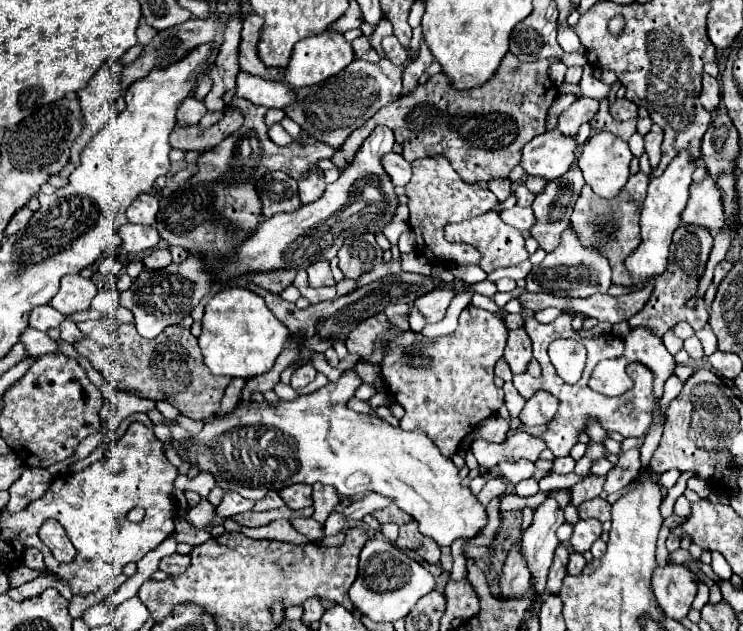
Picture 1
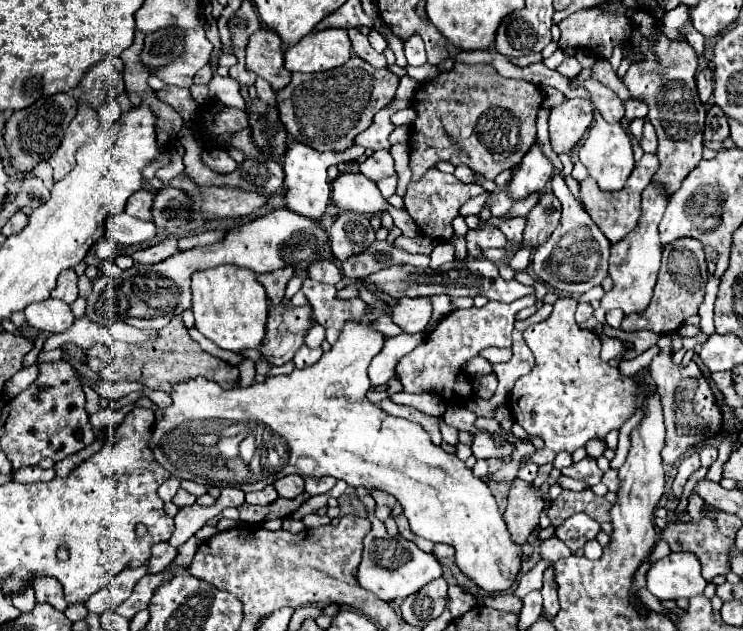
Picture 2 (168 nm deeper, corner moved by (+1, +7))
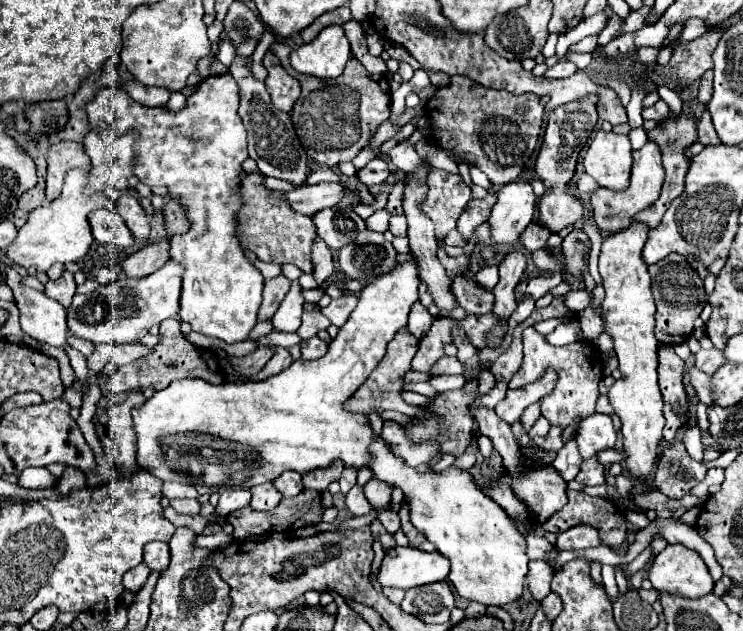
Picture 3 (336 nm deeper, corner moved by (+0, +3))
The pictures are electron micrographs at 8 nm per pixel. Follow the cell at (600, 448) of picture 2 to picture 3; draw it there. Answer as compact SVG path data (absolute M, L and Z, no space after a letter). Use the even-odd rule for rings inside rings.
M606 449L606 451L600 451L600 453L598 453L598 461L608 467L608 465L612 465L612 463L620 463L620 461L622 461L622 455L620 455L616 449Z

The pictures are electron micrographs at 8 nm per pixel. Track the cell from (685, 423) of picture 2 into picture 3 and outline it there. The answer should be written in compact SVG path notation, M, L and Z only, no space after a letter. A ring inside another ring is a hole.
M672 347L658 351L658 385L664 399L664 439L670 443L674 433L680 429L680 423L688 423L688 399L684 393L682 377L684 377L684 361L674 353Z

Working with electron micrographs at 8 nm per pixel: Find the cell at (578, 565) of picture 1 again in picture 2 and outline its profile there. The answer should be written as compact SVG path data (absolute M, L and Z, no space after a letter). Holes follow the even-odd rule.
M551 537L551 539L543 541L537 551L539 551L539 555L541 555L543 559L547 559L547 561L551 561L551 563L555 563L555 561L559 561L559 559L563 559L563 557L573 555L573 551L571 551L563 541L559 541L557 537Z

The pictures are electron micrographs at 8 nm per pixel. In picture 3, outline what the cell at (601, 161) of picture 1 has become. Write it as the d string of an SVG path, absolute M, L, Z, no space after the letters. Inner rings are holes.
M600 129L586 151L584 169L600 183L600 187L624 191L632 169L632 147L628 137Z

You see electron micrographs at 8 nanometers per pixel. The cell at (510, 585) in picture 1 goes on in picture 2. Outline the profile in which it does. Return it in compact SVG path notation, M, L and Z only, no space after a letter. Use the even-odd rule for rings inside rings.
M515 479L509 491L509 503L505 509L505 523L509 535L515 543L525 545L529 533L539 523L539 513L543 509L543 495L541 491L533 489L531 483Z

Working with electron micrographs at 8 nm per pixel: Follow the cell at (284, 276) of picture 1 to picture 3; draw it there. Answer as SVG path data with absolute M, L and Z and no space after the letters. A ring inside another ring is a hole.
M284 275L264 281L264 293L262 293L262 305L258 309L258 321L272 319L280 301L286 297L288 289L290 289L290 279L286 279Z

